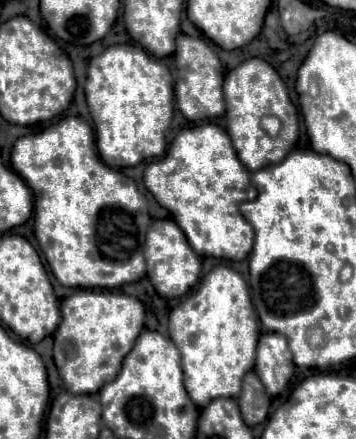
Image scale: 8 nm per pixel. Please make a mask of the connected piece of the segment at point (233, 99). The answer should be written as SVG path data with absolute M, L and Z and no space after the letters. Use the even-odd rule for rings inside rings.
M249 58L247 62L243 62L237 68L227 72L225 84L223 84L223 94L225 94L226 130L233 140L239 160L251 172L257 172L269 164L281 162L299 138L299 116L297 116L297 108L291 102L283 80L275 72L275 68L261 58ZM267 114L275 114L283 122L283 128L277 138L271 138L261 128L261 118Z

